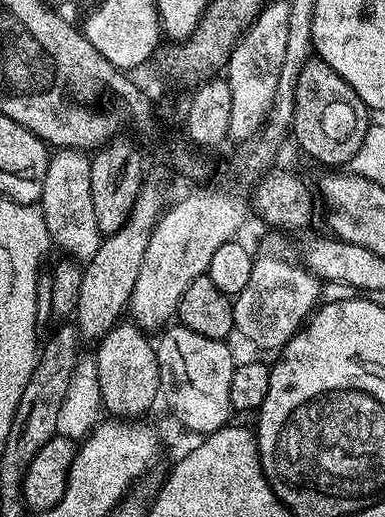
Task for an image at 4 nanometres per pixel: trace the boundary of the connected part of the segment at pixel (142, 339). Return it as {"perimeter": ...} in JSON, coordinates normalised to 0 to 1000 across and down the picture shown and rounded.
{"perimeter":[[[312,623],[265,656],[255,658],[257,679],[244,681],[252,702],[252,731],[260,739],[265,793],[309,814],[351,814],[371,803],[403,772],[416,770],[413,700],[403,689],[405,665],[348,623]]]}

